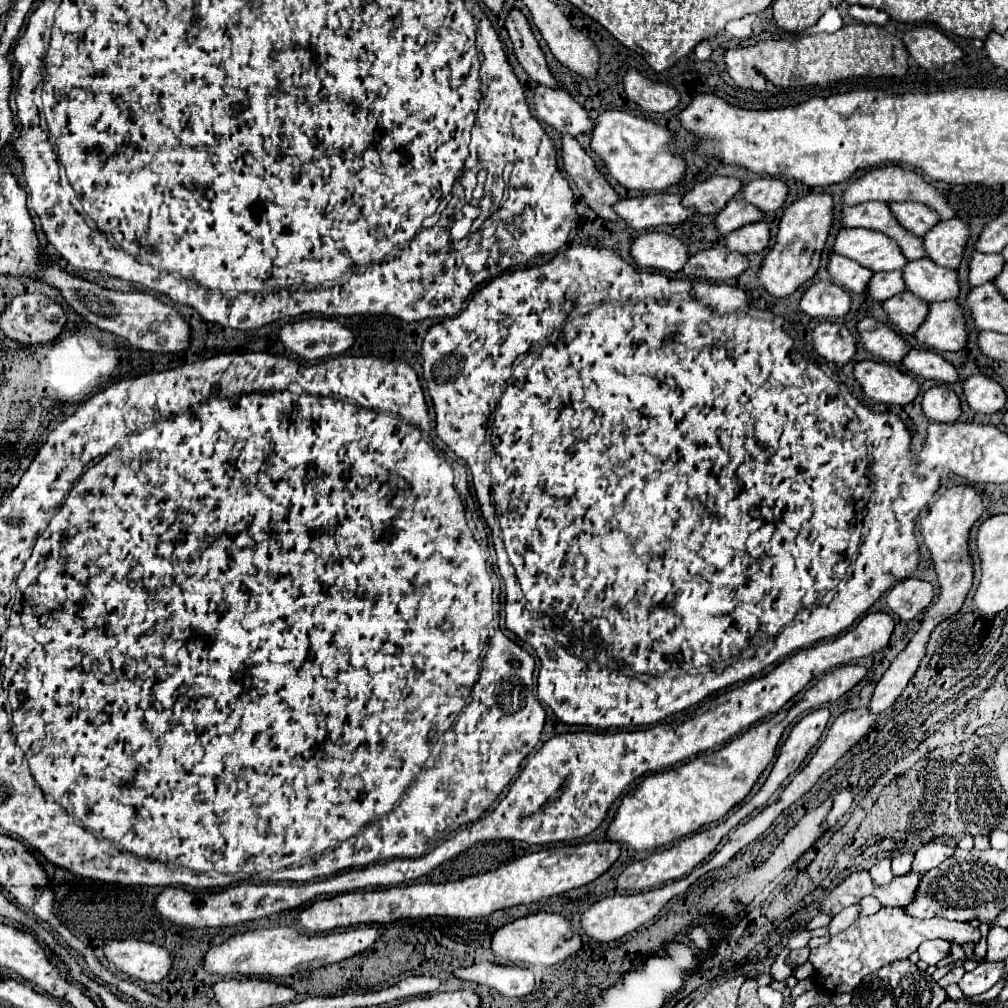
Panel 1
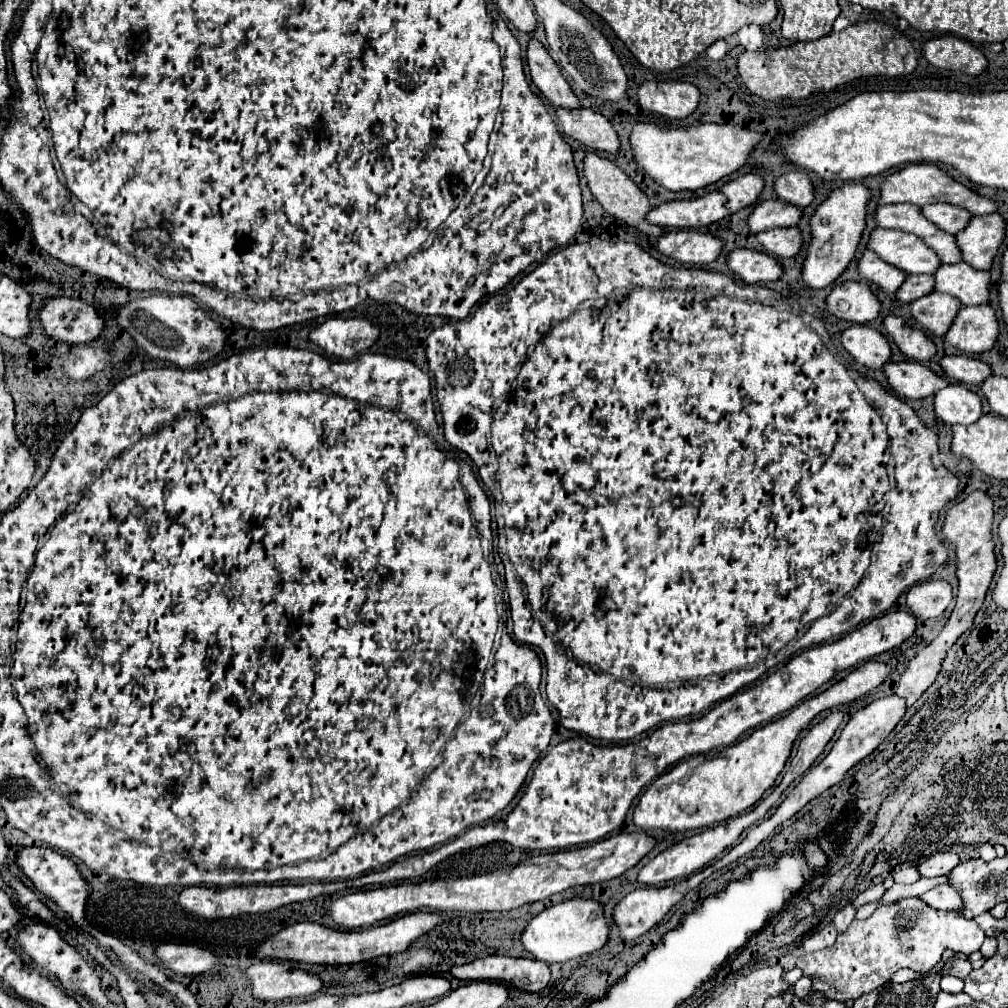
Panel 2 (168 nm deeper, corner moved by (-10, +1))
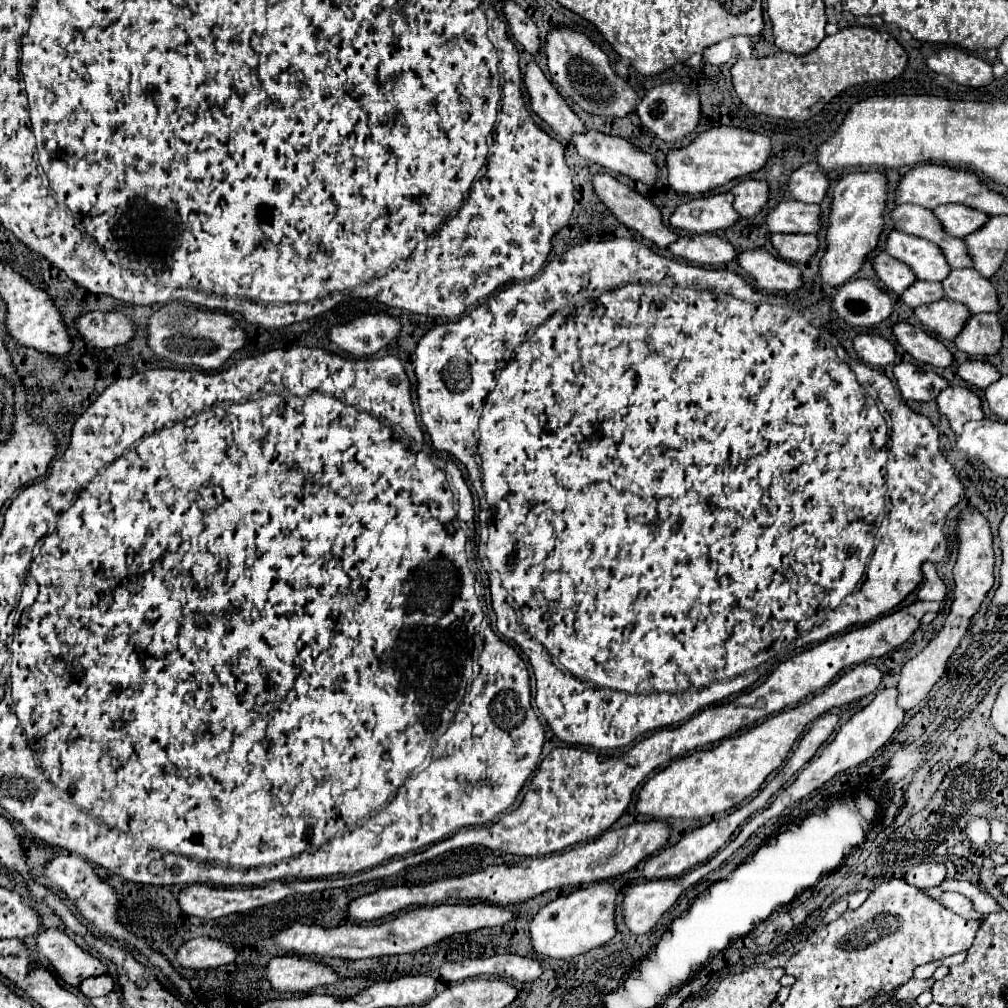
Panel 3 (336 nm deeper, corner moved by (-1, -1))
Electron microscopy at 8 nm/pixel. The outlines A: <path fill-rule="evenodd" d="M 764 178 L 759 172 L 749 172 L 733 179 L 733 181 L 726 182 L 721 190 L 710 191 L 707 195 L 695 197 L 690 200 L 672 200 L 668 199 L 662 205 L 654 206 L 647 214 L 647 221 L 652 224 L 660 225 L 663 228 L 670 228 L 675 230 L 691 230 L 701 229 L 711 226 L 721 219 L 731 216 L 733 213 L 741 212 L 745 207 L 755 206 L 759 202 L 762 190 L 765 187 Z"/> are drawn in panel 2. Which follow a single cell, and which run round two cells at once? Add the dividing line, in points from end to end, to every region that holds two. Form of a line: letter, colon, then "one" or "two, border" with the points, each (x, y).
A: two, border (721, 190), (726, 198), (725, 206), (731, 213)

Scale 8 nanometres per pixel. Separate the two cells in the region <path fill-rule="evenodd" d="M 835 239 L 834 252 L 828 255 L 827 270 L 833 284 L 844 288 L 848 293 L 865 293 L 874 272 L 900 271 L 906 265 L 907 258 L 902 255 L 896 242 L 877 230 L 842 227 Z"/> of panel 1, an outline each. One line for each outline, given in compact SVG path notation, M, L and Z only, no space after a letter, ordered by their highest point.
M842 227L834 240L834 253L848 257L874 272L900 271L907 258L889 236L868 228Z
M834 252L828 255L827 266L833 284L844 288L848 293L865 293L868 281L871 281L872 270Z

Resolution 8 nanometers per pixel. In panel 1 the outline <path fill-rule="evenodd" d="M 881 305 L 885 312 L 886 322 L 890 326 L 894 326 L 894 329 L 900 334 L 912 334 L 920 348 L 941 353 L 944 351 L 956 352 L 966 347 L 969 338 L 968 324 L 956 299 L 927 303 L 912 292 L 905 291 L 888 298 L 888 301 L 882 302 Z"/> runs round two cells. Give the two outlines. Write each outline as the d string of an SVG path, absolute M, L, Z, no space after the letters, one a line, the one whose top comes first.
M905 291L881 303L886 322L900 334L909 335L918 330L928 315L929 303L912 292Z
M941 300L929 303L928 315L913 333L917 346L941 353L956 352L966 347L967 322L959 303Z

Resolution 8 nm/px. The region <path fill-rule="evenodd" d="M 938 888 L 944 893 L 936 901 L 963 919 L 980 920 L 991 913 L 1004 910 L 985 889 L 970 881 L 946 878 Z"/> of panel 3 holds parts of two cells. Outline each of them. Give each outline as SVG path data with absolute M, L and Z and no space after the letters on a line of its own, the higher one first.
M946 878L938 885L944 892L960 893L971 901L974 911L982 918L991 913L999 913L1004 910L1003 906L996 901L985 889L973 885L970 881L955 878Z
M944 892L936 901L963 919L980 920L982 918L980 914L974 911L971 901L960 893Z

